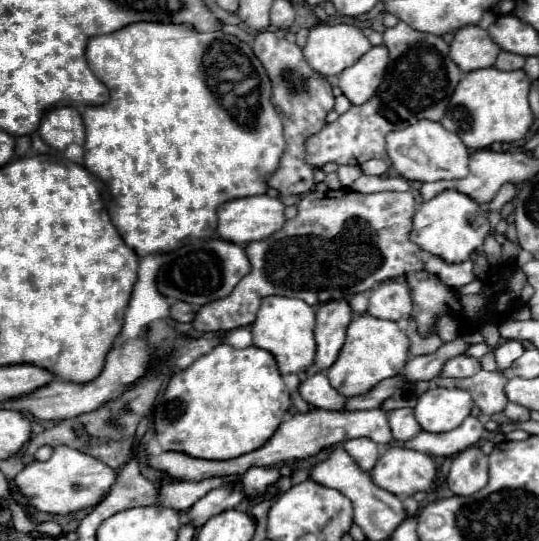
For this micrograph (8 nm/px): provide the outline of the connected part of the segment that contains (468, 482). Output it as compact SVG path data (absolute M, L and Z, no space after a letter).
M469 447L455 455L447 485L455 495L473 495L489 481L489 461L481 447Z

